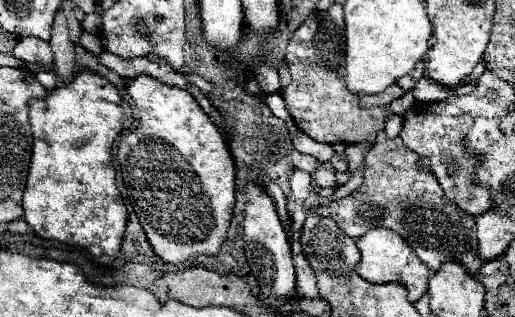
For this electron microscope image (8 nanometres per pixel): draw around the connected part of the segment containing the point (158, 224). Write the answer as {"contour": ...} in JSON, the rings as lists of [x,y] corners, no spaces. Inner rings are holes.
{"contour":[[[142,74],[130,80],[128,94],[138,106],[140,124],[136,130],[130,130],[128,136],[122,136],[116,156],[120,162],[124,186],[128,190],[128,200],[146,232],[152,252],[164,262],[176,266],[190,264],[188,260],[200,254],[218,254],[222,240],[226,240],[232,208],[236,202],[236,166],[224,136],[204,114],[194,96],[186,90],[170,88]]]}

